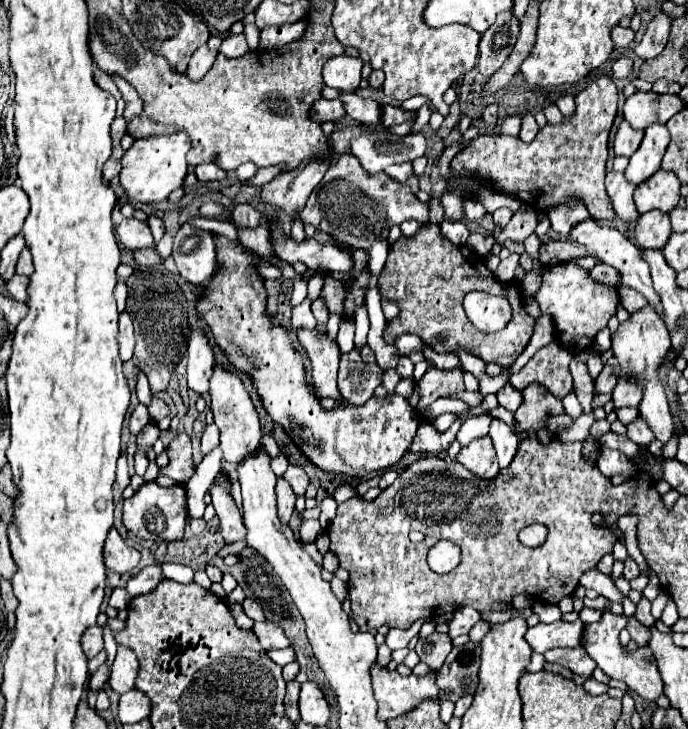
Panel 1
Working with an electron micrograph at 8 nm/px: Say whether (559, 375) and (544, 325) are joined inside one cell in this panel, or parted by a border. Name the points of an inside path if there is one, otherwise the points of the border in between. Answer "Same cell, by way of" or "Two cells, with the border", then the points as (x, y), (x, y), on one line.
Two cells, with the border (511, 374), (521, 371), (522, 367), (542, 347), (553, 343), (557, 339)

